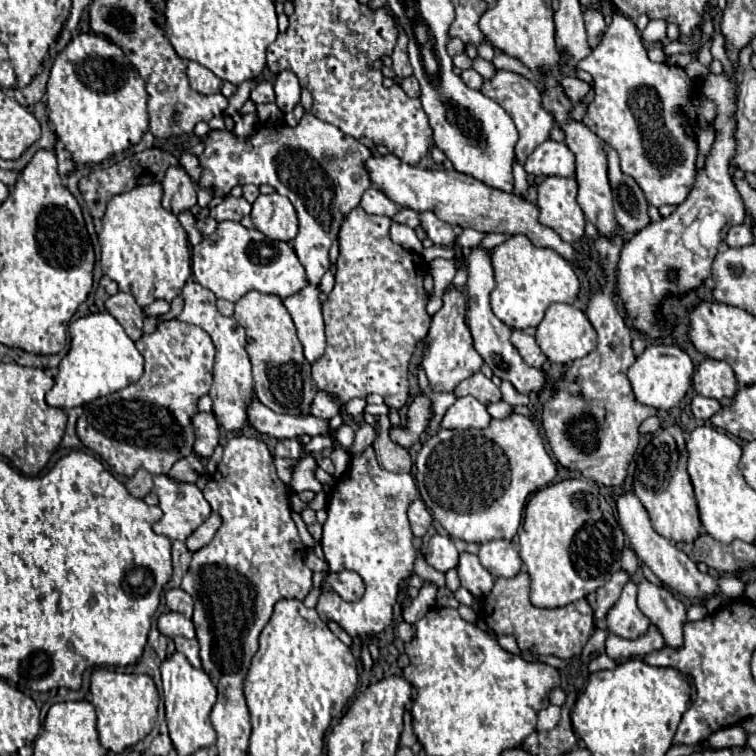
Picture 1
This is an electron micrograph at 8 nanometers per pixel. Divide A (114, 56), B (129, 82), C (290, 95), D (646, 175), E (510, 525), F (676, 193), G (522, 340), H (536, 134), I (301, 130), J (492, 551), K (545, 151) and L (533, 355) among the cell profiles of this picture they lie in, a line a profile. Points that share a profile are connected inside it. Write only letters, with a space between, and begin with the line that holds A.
A B
C
D F
E
G L
H
I
J
K

